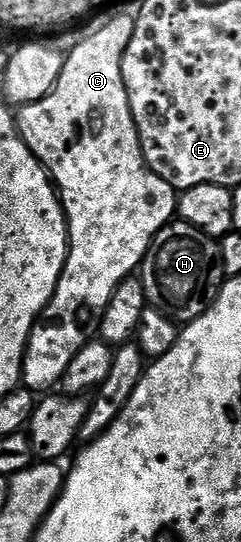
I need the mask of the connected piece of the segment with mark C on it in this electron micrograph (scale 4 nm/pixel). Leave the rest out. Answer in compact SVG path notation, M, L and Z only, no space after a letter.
M116 17L113 21L108 21L101 27L97 33L89 35L85 41L80 41L64 58L64 66L56 80L56 86L48 92L41 101L35 101L29 105L19 106L18 109L18 132L21 139L26 143L26 147L30 147L30 151L40 162L44 164L48 171L49 177L52 179L53 185L59 196L61 205L64 206L64 218L68 220L68 258L62 267L62 275L56 284L54 295L48 300L48 306L40 312L36 318L36 325L32 329L32 334L28 337L28 346L24 352L24 371L22 374L23 388L33 391L52 391L63 382L66 375L66 367L70 367L70 359L74 359L74 355L78 355L78 351L82 351L84 344L97 332L102 315L106 311L106 307L110 303L110 299L114 295L114 291L122 284L126 278L133 276L143 266L144 256L148 254L150 243L154 239L154 235L158 235L158 231L162 231L162 227L173 220L178 213L178 193L173 189L170 183L166 183L166 179L162 179L156 174L155 169L146 163L144 152L140 146L140 136L138 135L138 127L134 123L134 115L130 111L130 99L126 95L126 87L122 79L122 59L126 47L132 38L132 32L136 26L135 20L129 17Z

